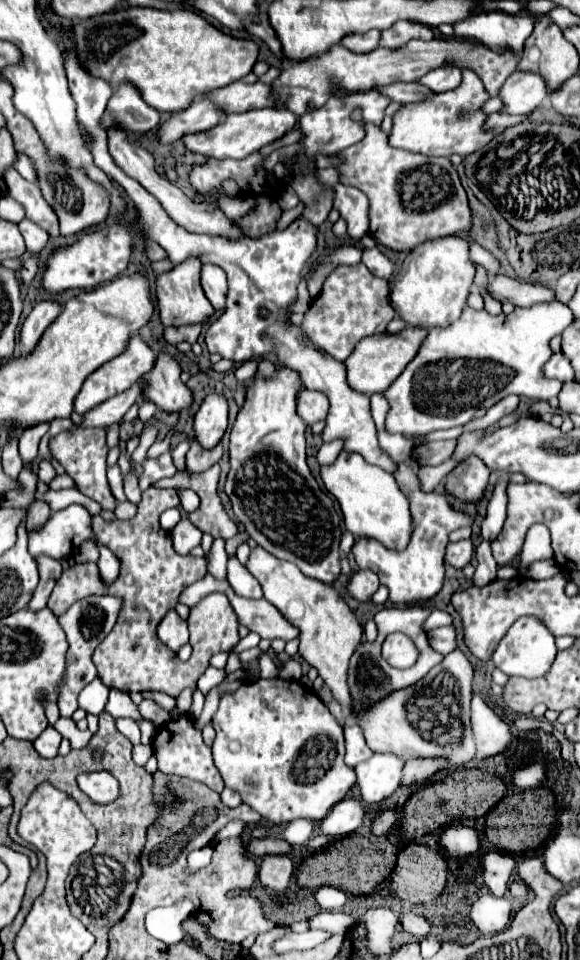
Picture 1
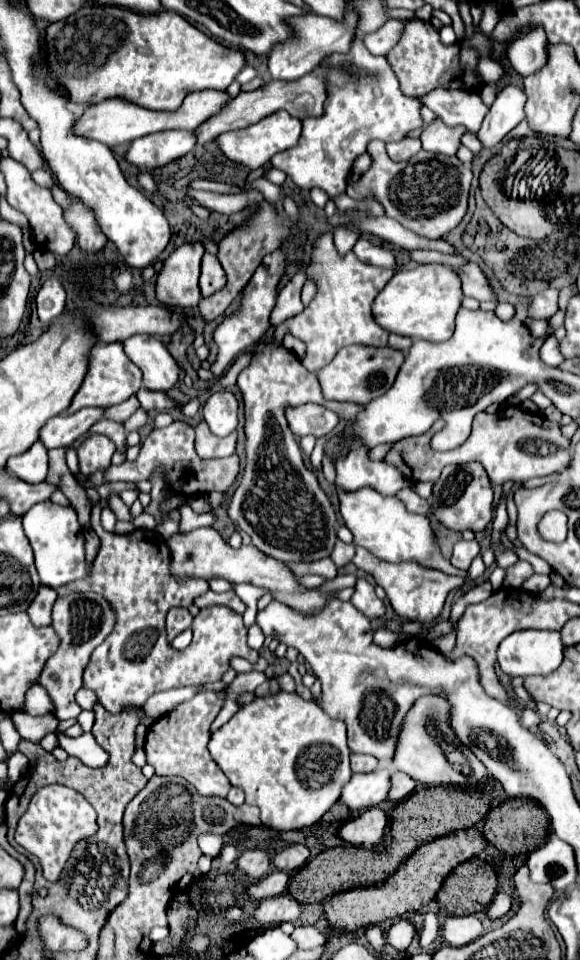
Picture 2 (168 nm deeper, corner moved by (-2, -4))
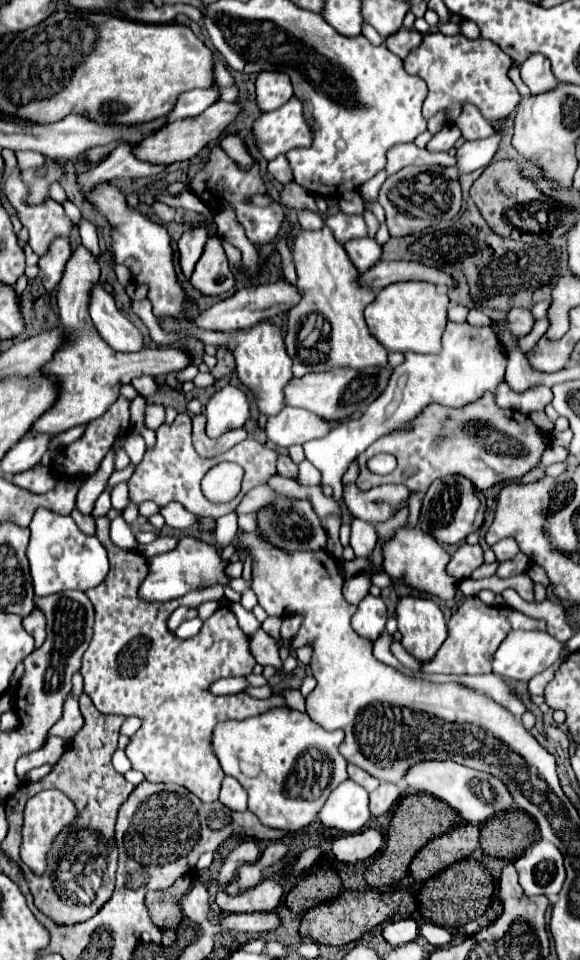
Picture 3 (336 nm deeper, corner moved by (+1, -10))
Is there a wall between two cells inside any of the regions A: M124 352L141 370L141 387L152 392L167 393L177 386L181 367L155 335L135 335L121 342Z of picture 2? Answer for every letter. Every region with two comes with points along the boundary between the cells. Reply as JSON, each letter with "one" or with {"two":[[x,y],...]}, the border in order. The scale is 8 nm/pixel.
{"A":"one"}

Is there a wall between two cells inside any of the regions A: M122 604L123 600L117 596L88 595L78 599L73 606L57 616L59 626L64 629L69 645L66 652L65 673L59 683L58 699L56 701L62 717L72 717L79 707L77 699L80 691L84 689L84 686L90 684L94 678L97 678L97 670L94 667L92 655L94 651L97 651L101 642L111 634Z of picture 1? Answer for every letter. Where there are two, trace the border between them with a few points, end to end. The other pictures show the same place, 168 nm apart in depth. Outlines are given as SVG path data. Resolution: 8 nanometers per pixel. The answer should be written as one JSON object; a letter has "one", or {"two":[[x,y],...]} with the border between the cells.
{"A":"one"}

